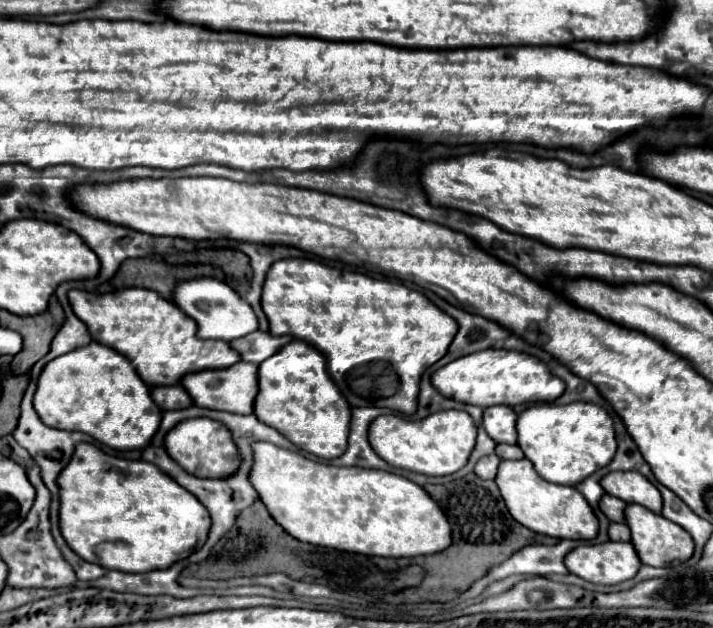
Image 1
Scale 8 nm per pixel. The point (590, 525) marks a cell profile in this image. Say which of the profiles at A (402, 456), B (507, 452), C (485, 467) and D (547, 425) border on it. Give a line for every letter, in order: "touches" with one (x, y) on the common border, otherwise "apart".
A: apart
B: touches (512, 459)
C: touches (497, 469)
D: touches (545, 478)

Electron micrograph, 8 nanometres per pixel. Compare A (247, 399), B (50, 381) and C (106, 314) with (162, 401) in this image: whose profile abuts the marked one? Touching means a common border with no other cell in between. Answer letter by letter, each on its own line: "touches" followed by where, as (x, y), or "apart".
A: touches (188, 392)
B: touches (154, 401)
C: touches (165, 385)

